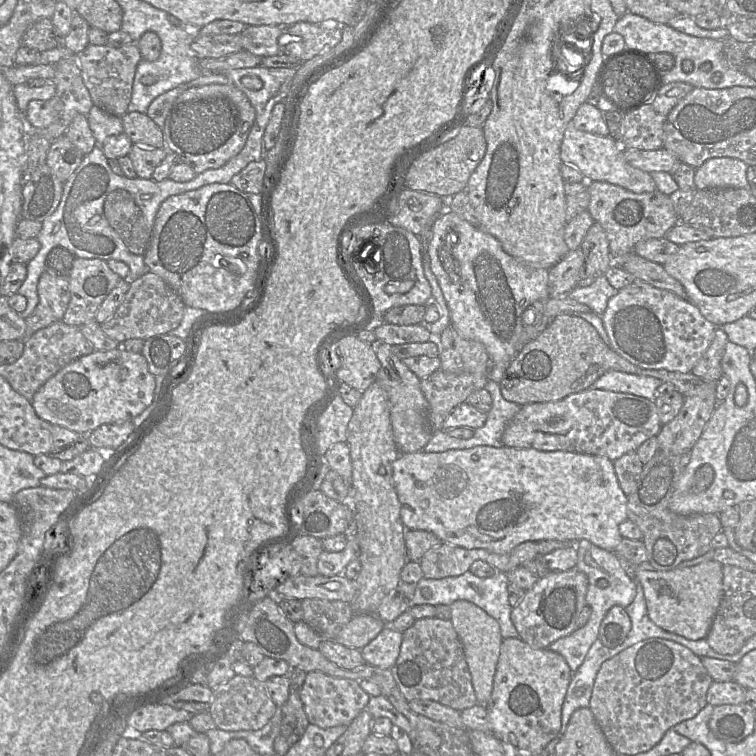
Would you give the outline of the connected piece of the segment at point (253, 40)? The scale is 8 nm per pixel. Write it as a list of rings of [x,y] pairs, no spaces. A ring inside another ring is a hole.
[[[278,25],[246,26],[241,32],[244,37],[244,50],[260,57],[280,53],[278,39],[283,27]]]

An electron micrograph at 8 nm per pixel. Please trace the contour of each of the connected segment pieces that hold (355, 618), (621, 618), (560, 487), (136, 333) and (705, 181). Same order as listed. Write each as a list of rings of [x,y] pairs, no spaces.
[[[375,614],[353,615],[334,641],[345,647],[361,650],[385,626],[386,624]]]
[[[614,605],[608,610],[601,622],[599,639],[607,648],[616,648],[625,641],[631,627],[631,619],[625,608]]]
[[[475,446],[470,449],[451,449],[444,452],[417,451],[400,453],[392,464],[393,482],[400,502],[400,518],[406,530],[425,530],[435,534],[442,543],[467,549],[482,548],[496,554],[506,554],[517,545],[541,540],[569,541],[572,544],[585,539],[592,544],[615,553],[622,540],[619,525],[627,520],[627,495],[621,489],[615,473],[613,461],[605,456],[589,455],[568,451],[541,451],[512,447]]]
[[[147,272],[130,284],[113,316],[100,326],[109,338],[119,343],[133,338],[147,340],[176,329],[184,316],[185,306],[180,296],[160,276]]]
[[[716,157],[705,161],[695,171],[694,183],[698,190],[708,188],[747,188],[748,165],[740,159]]]

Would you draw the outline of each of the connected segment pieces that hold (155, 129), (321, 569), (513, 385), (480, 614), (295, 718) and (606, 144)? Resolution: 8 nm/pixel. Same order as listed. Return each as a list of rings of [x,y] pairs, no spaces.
[[[127,112],[121,117],[123,132],[133,144],[149,148],[164,148],[162,129],[159,128],[147,114]]]
[[[353,513],[353,520],[350,523],[349,527],[344,532],[346,539],[347,539],[347,545],[346,547],[340,551],[340,552],[327,552],[323,550],[317,561],[317,570],[318,574],[321,576],[336,576],[336,575],[343,575],[343,571],[345,567],[348,565],[349,562],[351,562],[354,559],[358,559],[358,553],[359,553],[359,545],[357,541],[357,534],[356,534],[356,523],[354,520],[354,513]]]
[[[565,313],[555,317],[536,338],[520,348],[506,369],[505,376],[500,382],[500,390],[504,399],[517,403],[521,407],[530,403],[553,402],[591,388],[599,377],[612,370],[658,378],[662,382],[673,384],[676,390],[685,398],[694,396],[703,384],[703,380],[692,372],[681,373],[668,370],[643,369],[630,363],[615,352],[610,345],[607,345],[589,322],[583,318]]]
[[[467,600],[454,601],[450,605],[450,609],[450,620],[461,640],[478,704],[486,705],[493,691],[494,677],[503,641],[499,623],[482,608]]]
[[[291,668],[289,672],[289,696],[282,707],[280,734],[285,738],[289,747],[298,742],[309,725],[300,691],[305,681],[307,672]]]
[[[569,123],[564,132],[560,157],[563,163],[571,164],[579,169],[587,182],[604,181],[637,194],[657,190],[650,173],[631,166],[625,160],[623,148],[618,141],[610,136],[600,136],[578,130],[572,123]]]

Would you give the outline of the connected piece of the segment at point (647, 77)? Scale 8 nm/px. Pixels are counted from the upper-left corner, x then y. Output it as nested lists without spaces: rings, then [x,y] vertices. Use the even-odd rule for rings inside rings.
[[[625,54],[612,59],[603,59],[596,83],[600,83],[604,95],[612,99],[620,111],[625,111],[633,106],[650,102],[661,81],[661,71],[650,58]]]

